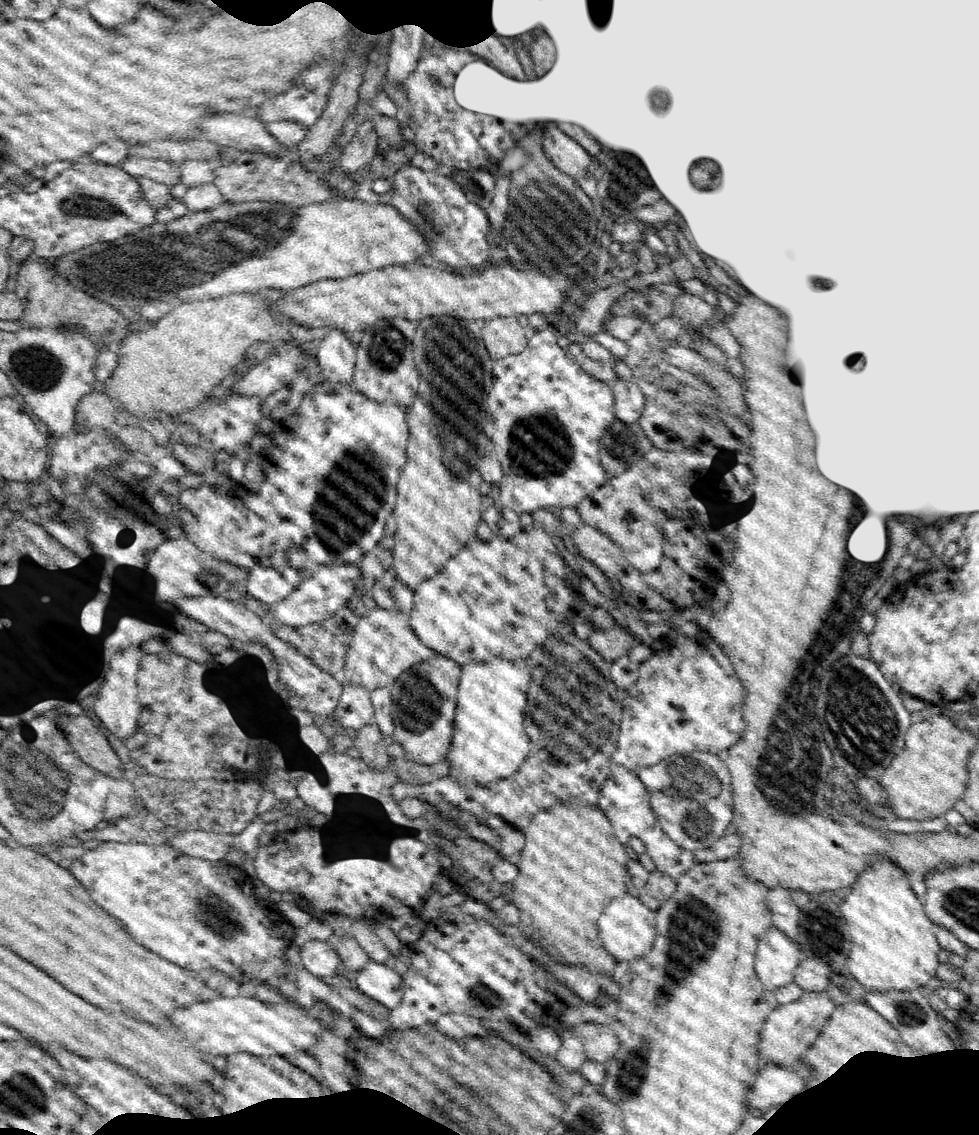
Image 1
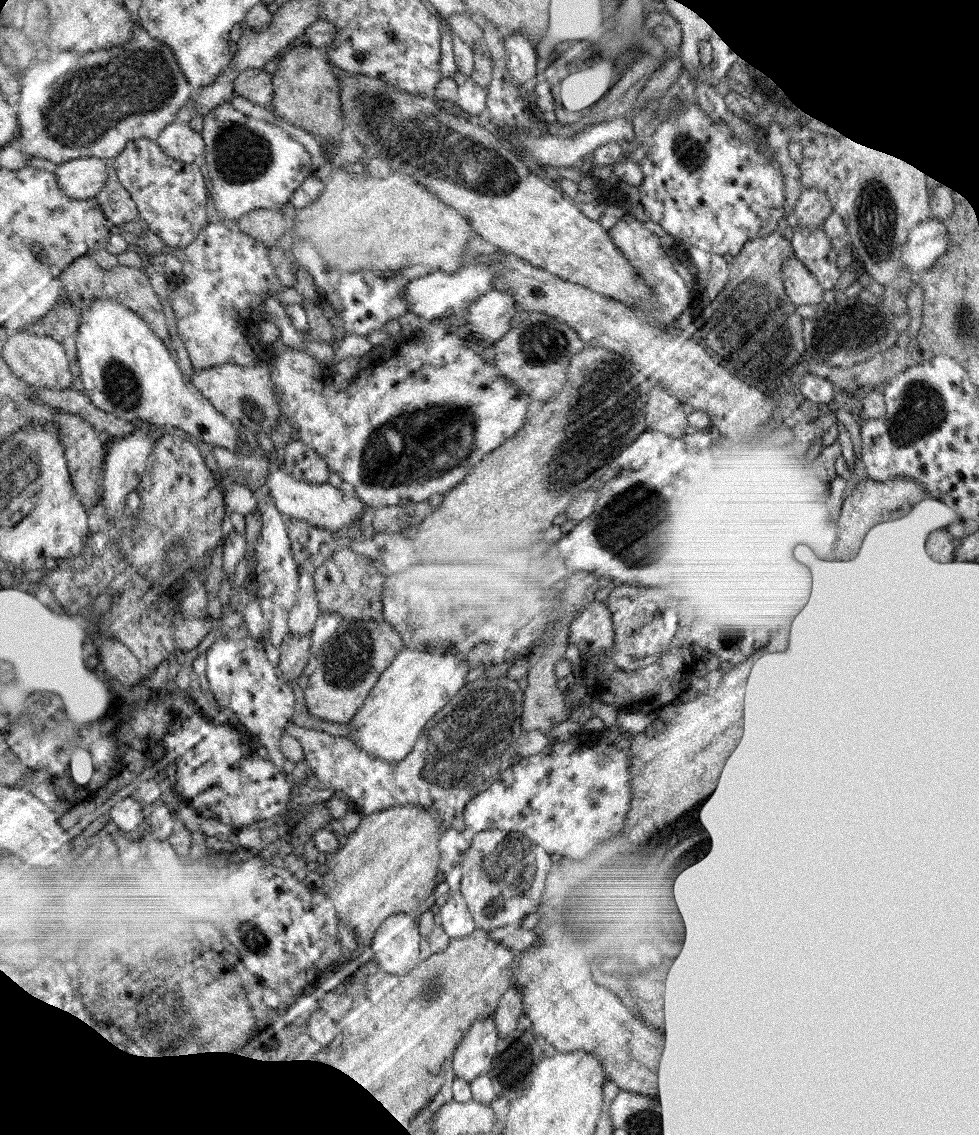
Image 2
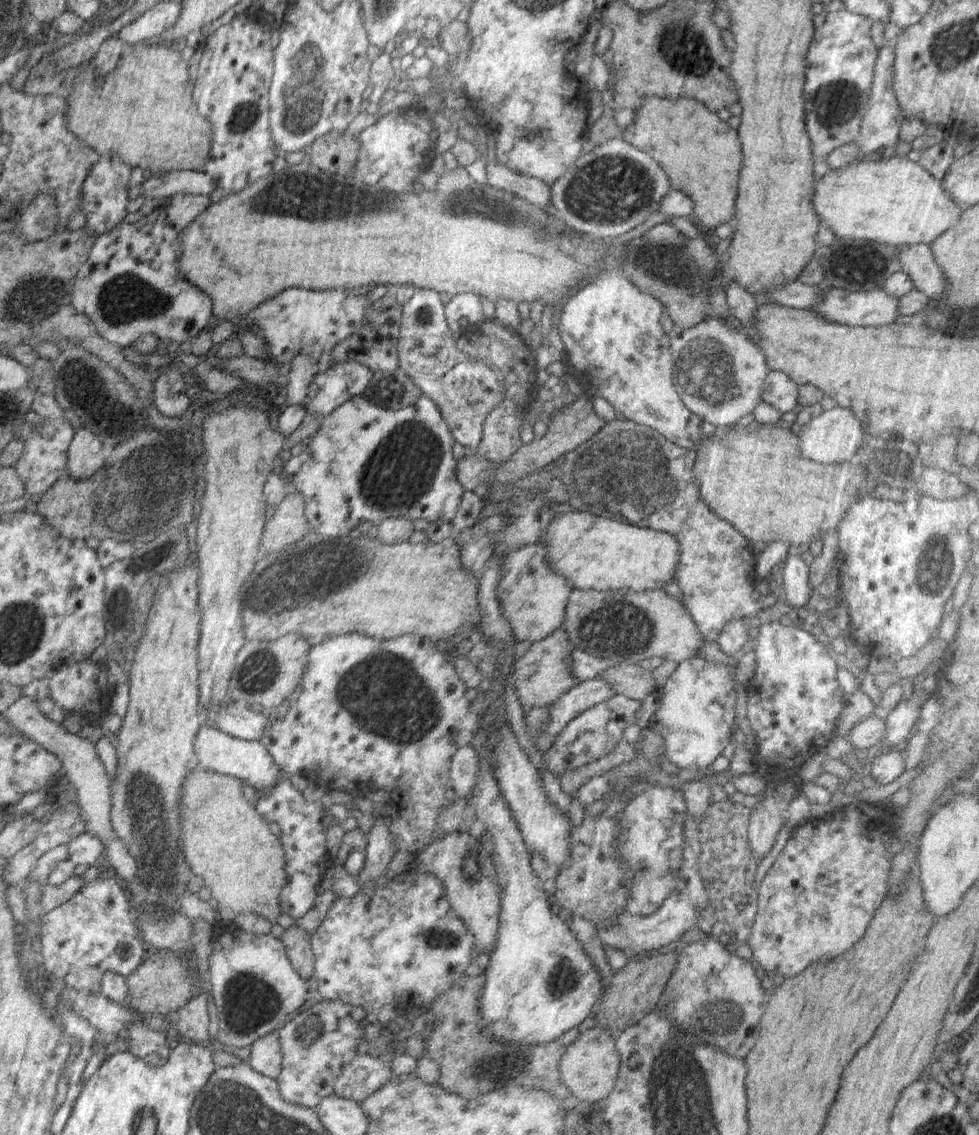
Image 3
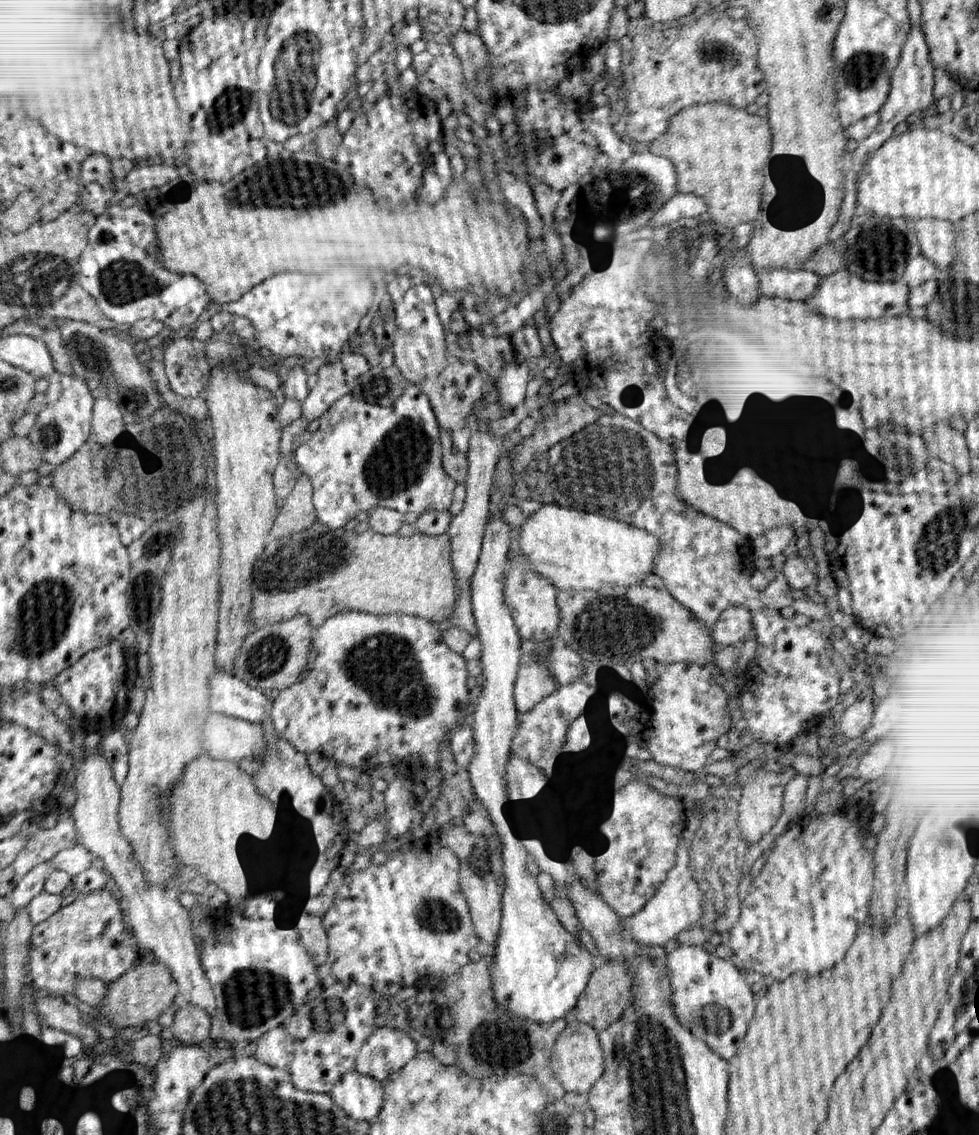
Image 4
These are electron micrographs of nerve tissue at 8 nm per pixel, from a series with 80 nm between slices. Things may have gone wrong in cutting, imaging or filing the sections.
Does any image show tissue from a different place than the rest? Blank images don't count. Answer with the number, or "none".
none

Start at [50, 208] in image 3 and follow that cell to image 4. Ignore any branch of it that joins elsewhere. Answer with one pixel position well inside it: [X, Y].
[26, 212]

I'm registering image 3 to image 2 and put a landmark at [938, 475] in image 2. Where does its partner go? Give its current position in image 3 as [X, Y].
[174, 251]

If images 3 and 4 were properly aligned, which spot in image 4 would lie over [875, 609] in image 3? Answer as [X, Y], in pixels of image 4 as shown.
[874, 594]

